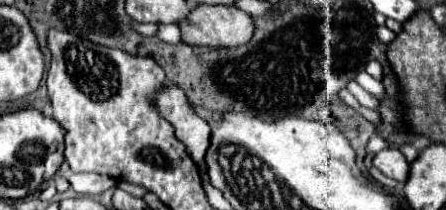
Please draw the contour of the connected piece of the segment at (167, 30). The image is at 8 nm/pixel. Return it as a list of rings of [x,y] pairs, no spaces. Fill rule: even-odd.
[[[158,24],[156,38],[160,38],[162,42],[168,42],[168,44],[178,44],[180,42],[178,26],[176,24]]]

